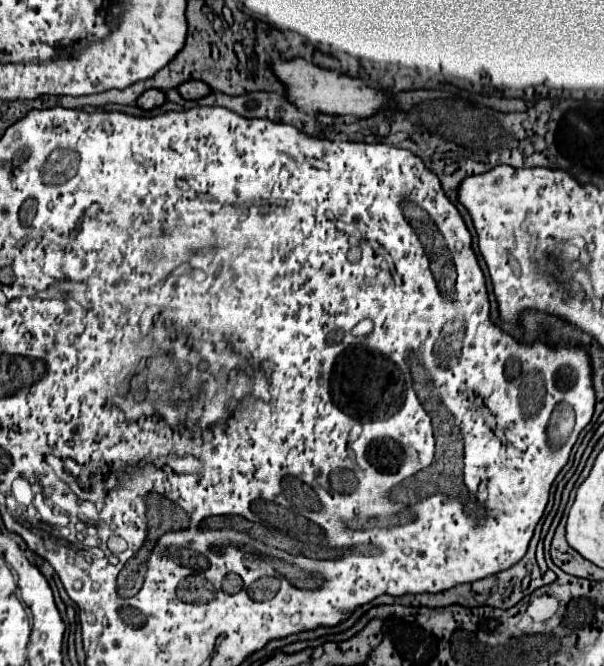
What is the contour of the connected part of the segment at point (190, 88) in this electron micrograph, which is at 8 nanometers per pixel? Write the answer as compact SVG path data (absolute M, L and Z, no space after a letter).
M187 81L187 83L179 85L177 91L179 91L179 95L183 99L189 99L189 101L197 101L197 99L201 99L201 97L211 93L209 87L205 83L199 83L199 81Z

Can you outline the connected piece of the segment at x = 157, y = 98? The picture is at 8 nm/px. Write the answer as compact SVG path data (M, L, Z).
M149 89L149 91L145 91L145 93L137 99L137 107L145 109L145 111L149 111L149 109L153 109L153 107L159 107L159 105L163 105L163 103L165 103L165 93L163 93L163 91L157 91L157 89Z

